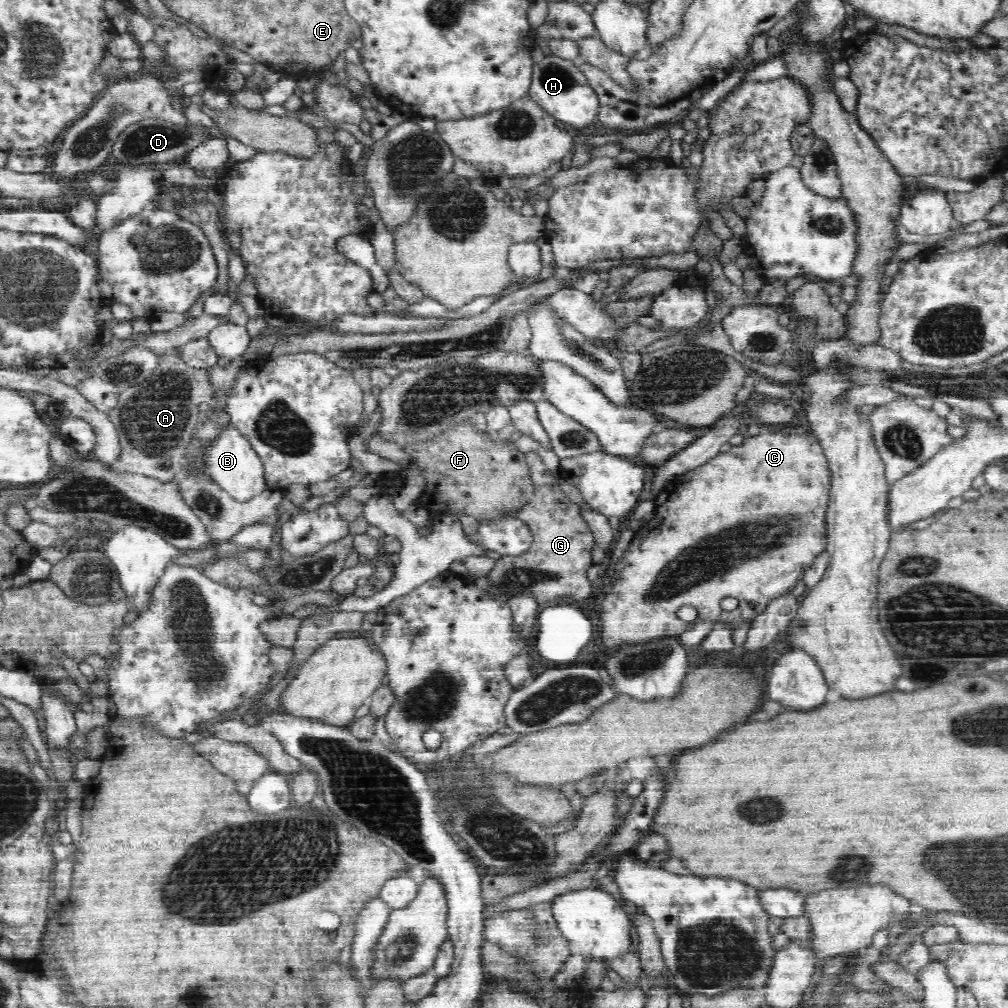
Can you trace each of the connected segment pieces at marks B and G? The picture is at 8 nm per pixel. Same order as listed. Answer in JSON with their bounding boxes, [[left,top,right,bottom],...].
[[185,424,270,503],[487,453,594,606]]

